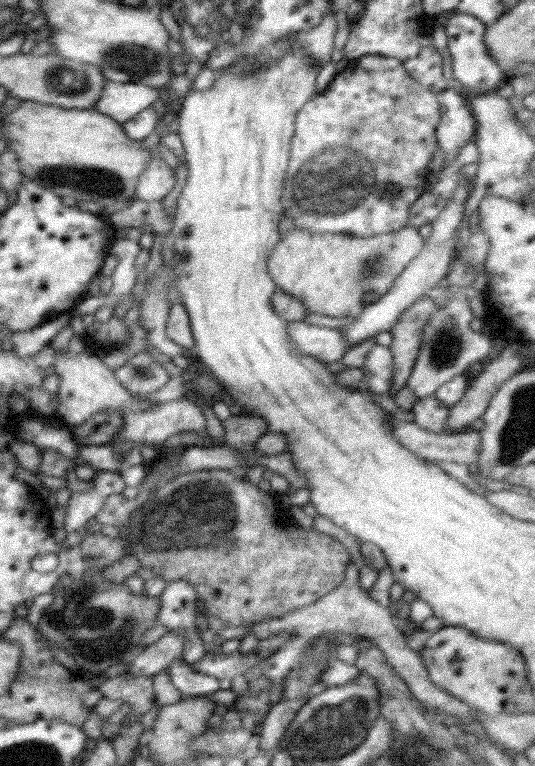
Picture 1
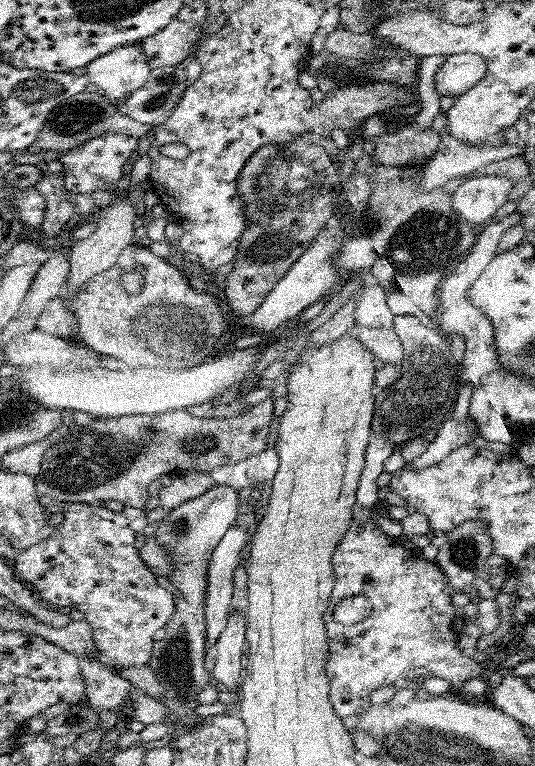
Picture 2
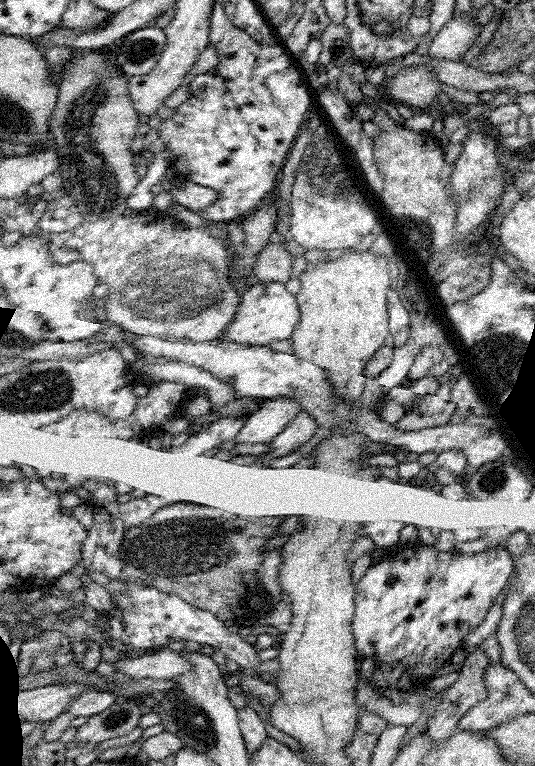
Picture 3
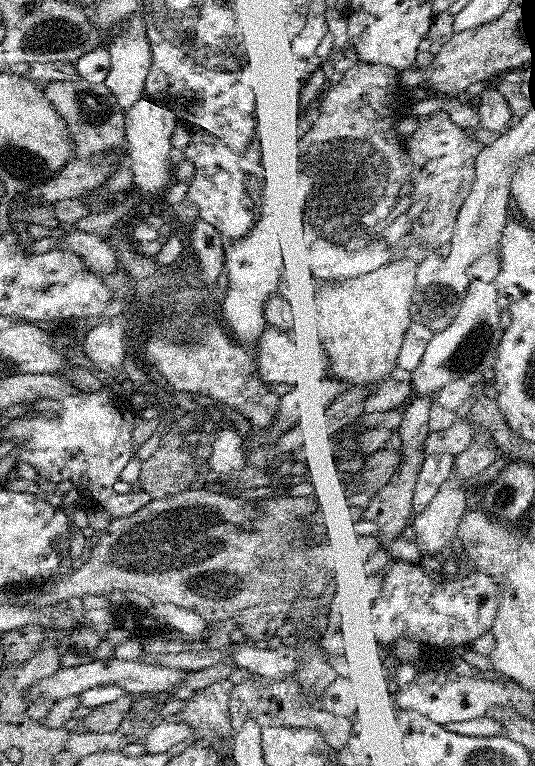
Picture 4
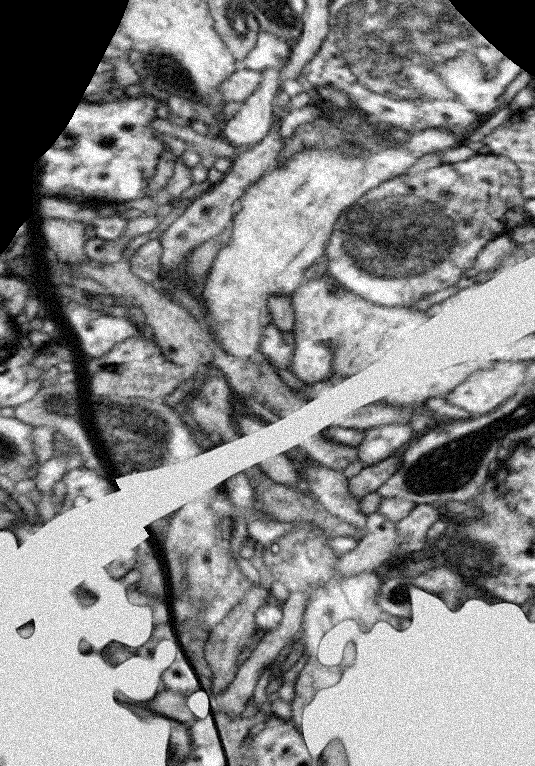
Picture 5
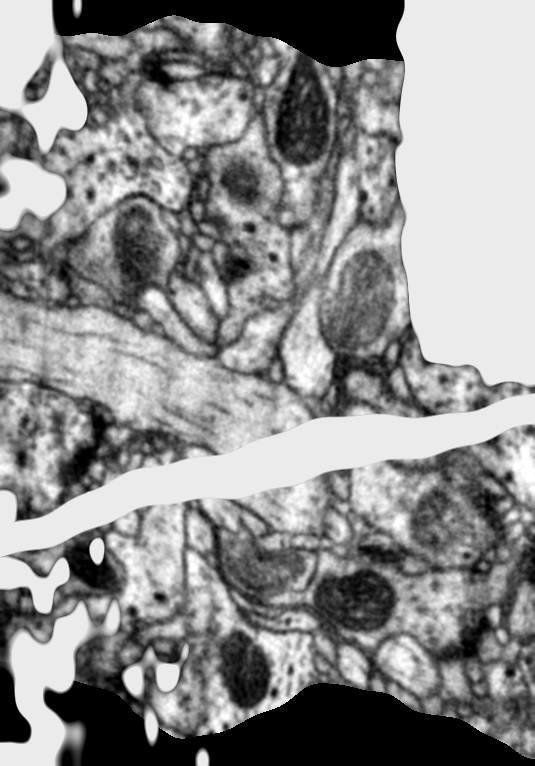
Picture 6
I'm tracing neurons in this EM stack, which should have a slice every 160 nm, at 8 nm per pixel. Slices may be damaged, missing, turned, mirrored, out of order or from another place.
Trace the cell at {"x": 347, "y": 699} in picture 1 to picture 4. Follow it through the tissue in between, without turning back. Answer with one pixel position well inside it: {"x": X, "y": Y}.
{"x": 293, "y": 751}

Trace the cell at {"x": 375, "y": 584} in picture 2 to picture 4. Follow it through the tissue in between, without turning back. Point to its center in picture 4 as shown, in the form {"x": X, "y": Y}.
{"x": 441, "y": 616}

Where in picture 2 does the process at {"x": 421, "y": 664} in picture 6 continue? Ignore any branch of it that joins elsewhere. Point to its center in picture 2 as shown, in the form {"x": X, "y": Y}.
{"x": 476, "y": 200}

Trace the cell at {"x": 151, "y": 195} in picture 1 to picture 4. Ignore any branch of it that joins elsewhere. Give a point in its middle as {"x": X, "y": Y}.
{"x": 148, "y": 126}

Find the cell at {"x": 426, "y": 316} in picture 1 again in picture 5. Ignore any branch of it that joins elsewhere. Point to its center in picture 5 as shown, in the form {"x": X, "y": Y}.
{"x": 371, "y": 479}

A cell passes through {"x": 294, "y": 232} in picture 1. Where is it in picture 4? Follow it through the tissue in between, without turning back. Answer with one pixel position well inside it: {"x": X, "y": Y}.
{"x": 362, "y": 320}

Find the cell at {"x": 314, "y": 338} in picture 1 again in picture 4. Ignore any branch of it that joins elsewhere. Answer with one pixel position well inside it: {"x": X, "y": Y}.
{"x": 281, "y": 361}

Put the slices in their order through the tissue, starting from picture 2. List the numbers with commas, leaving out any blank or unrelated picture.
2, 6, 3, 4, 5, 1

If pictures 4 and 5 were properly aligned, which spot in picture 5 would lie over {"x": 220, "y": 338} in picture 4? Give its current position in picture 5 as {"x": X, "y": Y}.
{"x": 210, "y": 285}

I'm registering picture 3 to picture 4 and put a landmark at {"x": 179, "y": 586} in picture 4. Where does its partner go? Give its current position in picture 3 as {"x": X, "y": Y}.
{"x": 188, "y": 590}

